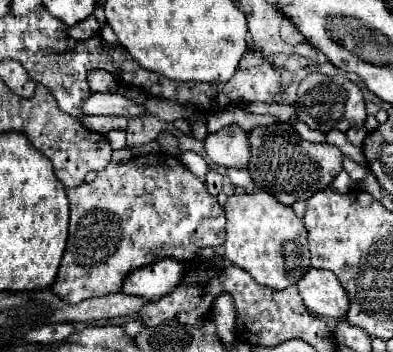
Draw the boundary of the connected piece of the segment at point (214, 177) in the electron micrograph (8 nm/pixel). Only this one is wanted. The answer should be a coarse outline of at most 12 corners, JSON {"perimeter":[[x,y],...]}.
{"perimeter":[[209,170],[205,184],[213,196],[221,192],[223,178]]}

